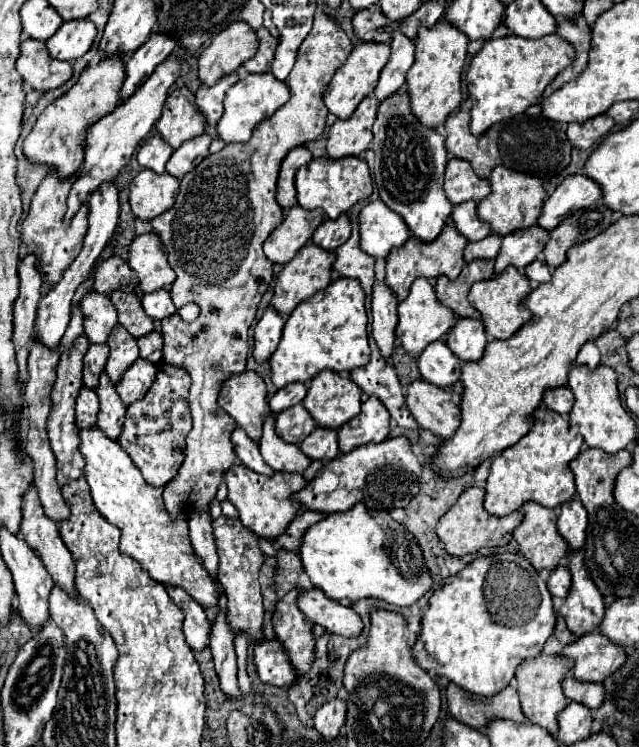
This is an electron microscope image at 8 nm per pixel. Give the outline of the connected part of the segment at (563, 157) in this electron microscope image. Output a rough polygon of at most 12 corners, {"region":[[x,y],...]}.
{"region":[[469,111],[445,121],[445,147],[481,179],[495,165],[551,177],[571,143],[547,117],[529,113],[483,135]]}

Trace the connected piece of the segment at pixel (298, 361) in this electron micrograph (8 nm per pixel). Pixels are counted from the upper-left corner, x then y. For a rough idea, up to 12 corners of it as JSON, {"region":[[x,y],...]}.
{"region":[[339,277],[287,317],[273,413],[323,369],[369,363],[365,293]]}

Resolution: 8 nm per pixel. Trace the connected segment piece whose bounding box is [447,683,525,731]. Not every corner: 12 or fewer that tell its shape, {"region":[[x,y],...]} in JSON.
{"region":[[449,683],[451,717],[479,731],[491,717],[525,723],[517,691],[477,697]]}

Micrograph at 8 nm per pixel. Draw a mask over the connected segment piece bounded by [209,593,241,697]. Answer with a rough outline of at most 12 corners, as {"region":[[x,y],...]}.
{"region":[[227,597],[211,625],[211,651],[221,689],[237,697],[237,655]]}

